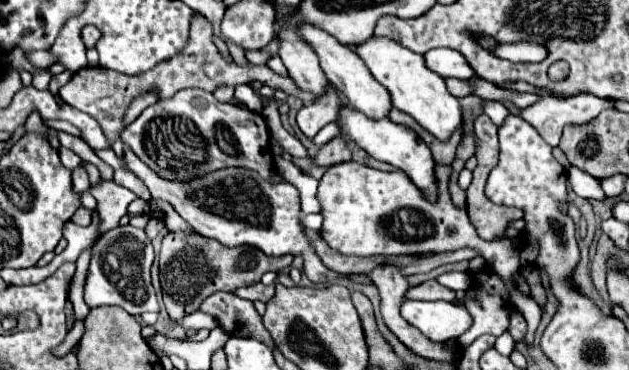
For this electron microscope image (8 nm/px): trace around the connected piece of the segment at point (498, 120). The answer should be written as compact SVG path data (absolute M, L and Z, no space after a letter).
M484 102L482 112L486 112L496 126L502 126L504 118L508 118L508 114L510 114L510 110L500 102Z

